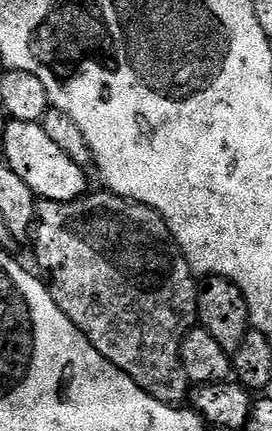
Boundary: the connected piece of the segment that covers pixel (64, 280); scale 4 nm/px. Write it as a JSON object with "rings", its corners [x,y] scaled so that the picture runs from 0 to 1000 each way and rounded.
{"rings":[[[338,443],[305,457],[246,466],[243,471],[147,466],[136,473],[125,515],[132,596],[147,603],[151,619],[176,624],[180,645],[173,643],[173,650],[184,654],[191,691],[199,703],[213,703],[228,731],[243,731],[243,740],[257,740],[257,749],[272,749],[272,759],[287,759],[287,768],[301,768],[301,777],[316,777],[324,794],[404,845],[434,852],[478,879],[493,879],[493,889],[507,889],[507,898],[522,898],[522,907],[537,907],[555,921],[581,926],[603,940],[658,942],[699,910],[699,886],[684,870],[684,852],[669,852],[669,796],[684,787],[691,770],[713,761],[728,745],[721,733],[728,722],[724,636],[706,631],[699,610],[669,592],[669,582],[647,568],[643,555],[625,545],[596,499],[581,499],[581,490],[566,490],[504,466],[467,466],[456,457],[438,457],[393,443],[364,445],[349,448],[349,443]]]}

